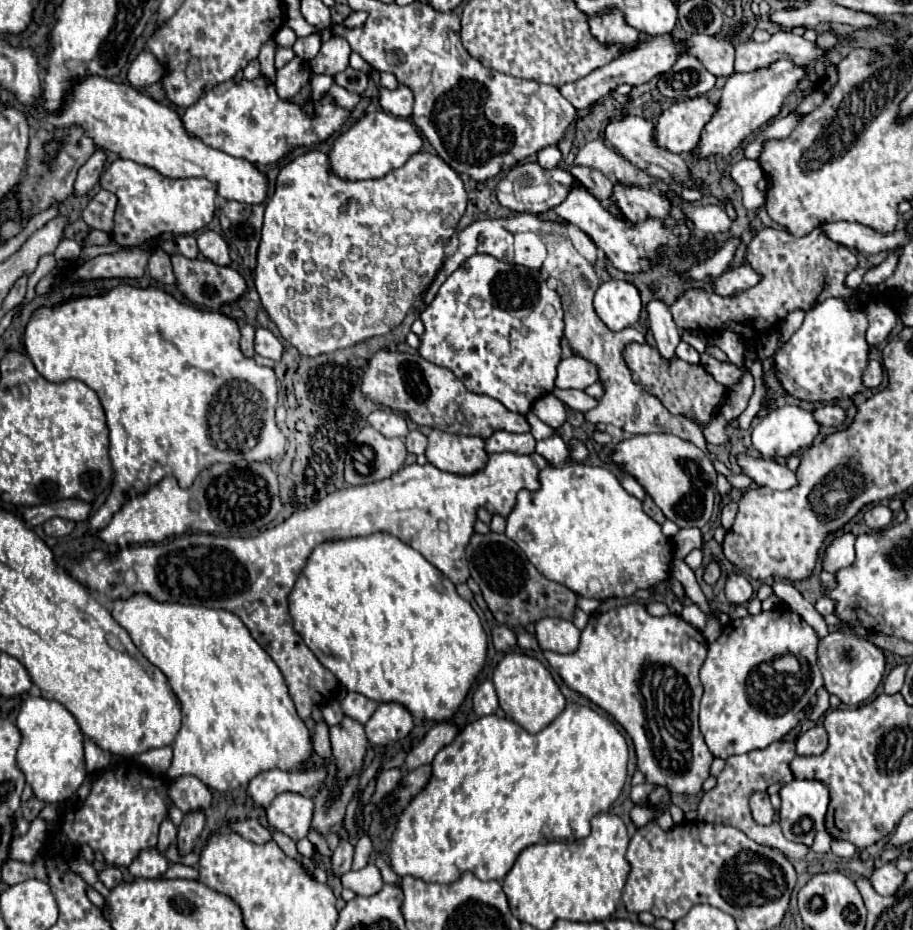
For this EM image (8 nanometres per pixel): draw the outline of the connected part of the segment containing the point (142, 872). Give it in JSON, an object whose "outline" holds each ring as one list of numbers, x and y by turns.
{"outline":[[156,849,142,851,128,867,132,877,142,877,142,879,160,879,166,873,166,869,168,869,168,859]]}

